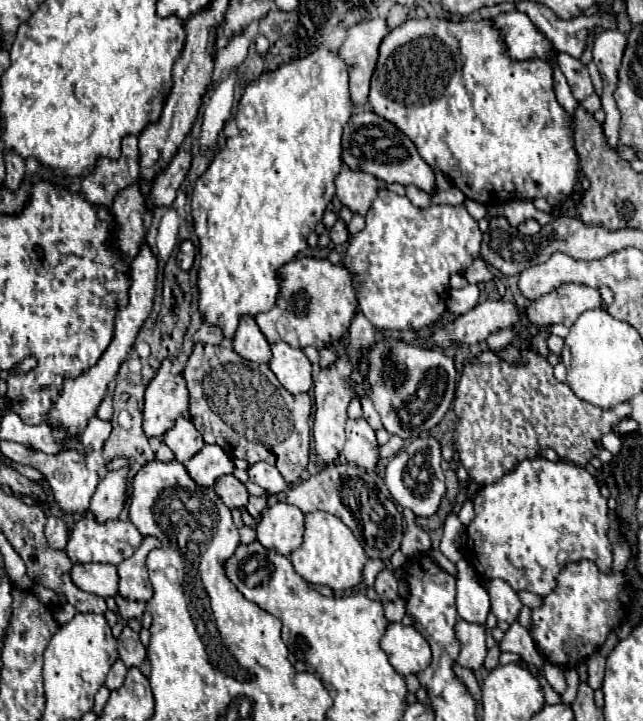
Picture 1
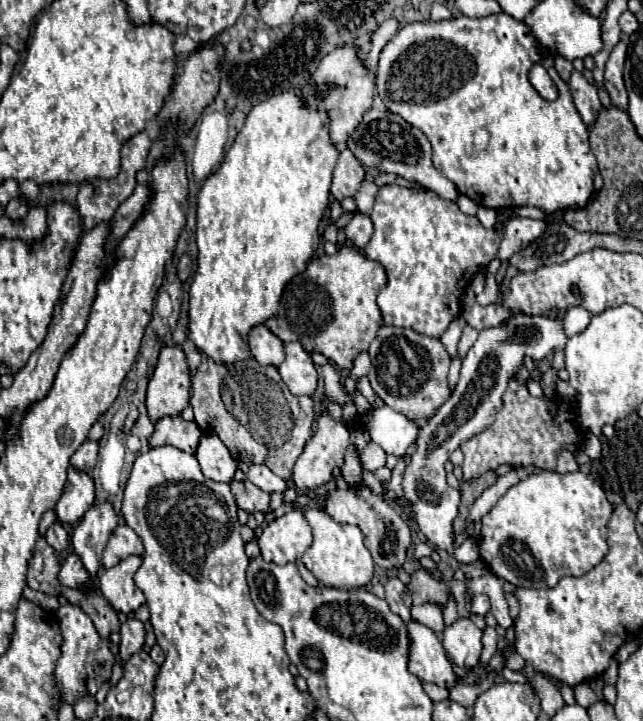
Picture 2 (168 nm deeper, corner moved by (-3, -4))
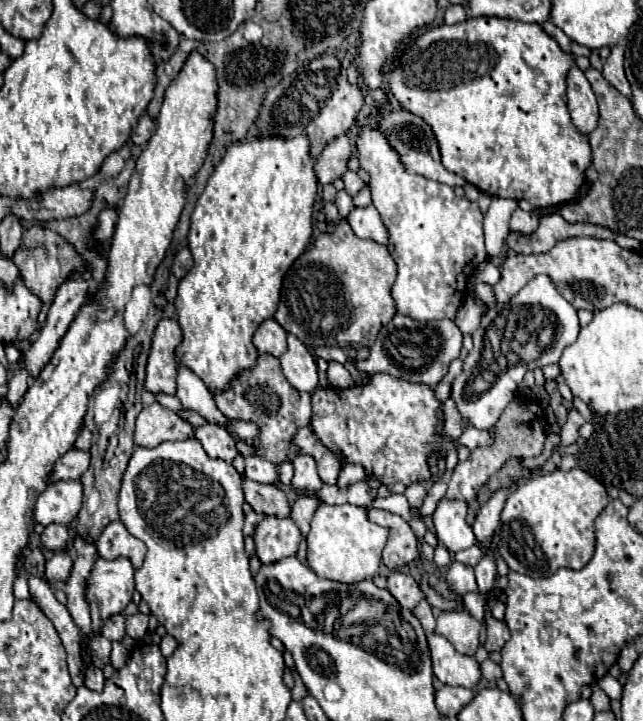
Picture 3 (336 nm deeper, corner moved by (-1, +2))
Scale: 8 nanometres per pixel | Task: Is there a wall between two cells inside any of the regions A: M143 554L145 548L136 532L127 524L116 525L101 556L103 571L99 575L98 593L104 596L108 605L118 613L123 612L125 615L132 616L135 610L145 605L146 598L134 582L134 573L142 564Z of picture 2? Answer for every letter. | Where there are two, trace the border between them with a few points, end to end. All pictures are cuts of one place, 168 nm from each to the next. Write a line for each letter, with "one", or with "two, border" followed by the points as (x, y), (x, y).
A: two, border (141, 557), (134, 554), (128, 555), (114, 565), (103, 569)

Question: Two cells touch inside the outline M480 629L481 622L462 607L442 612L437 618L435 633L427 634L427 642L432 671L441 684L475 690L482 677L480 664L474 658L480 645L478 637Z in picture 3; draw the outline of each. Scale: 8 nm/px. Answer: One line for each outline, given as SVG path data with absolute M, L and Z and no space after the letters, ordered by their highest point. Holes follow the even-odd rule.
M465 608L445 611L437 618L435 629L436 634L446 638L456 652L463 656L474 657L480 642L478 634L481 629L481 622L476 620Z
M430 633L428 649L432 671L443 685L475 690L482 677L479 662L472 656L463 656L441 634Z

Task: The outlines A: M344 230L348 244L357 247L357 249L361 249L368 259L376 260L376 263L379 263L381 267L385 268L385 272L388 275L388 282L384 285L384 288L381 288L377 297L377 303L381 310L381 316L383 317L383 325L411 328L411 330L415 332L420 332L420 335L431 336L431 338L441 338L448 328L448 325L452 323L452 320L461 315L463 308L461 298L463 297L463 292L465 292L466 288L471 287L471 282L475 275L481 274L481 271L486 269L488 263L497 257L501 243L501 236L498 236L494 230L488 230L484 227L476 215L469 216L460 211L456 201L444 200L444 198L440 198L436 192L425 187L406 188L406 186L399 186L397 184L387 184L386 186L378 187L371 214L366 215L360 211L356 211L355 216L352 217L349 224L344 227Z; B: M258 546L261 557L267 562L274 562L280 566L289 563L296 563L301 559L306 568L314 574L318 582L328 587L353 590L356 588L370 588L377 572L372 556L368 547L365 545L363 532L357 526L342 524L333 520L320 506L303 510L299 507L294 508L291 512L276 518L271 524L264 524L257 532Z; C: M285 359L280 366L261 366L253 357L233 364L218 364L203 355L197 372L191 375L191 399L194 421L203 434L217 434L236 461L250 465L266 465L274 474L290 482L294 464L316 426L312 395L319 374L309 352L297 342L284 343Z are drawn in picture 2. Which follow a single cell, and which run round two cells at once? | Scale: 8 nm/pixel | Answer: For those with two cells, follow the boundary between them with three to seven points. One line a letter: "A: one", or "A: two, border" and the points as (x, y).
A: two, border (369, 215), (373, 232), (363, 249)
B: two, border (304, 510), (303, 518), (310, 528), (312, 540), (301, 559)
C: two, border (277, 366), (276, 369), (283, 383), (295, 395), (311, 397)

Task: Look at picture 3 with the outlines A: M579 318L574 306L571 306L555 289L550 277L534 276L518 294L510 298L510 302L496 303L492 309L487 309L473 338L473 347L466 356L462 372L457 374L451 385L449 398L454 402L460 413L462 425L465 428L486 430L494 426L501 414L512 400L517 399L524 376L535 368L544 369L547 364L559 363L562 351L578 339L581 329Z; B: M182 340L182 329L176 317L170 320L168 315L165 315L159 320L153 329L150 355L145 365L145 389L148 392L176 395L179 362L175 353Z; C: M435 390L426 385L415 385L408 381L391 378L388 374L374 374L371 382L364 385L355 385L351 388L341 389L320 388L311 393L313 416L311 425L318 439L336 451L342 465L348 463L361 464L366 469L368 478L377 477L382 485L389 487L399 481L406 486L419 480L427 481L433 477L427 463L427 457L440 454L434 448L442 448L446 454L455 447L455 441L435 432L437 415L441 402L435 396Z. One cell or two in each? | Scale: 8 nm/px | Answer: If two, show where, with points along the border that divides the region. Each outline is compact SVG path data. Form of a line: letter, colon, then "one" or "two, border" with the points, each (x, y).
A: one
B: one
C: one

